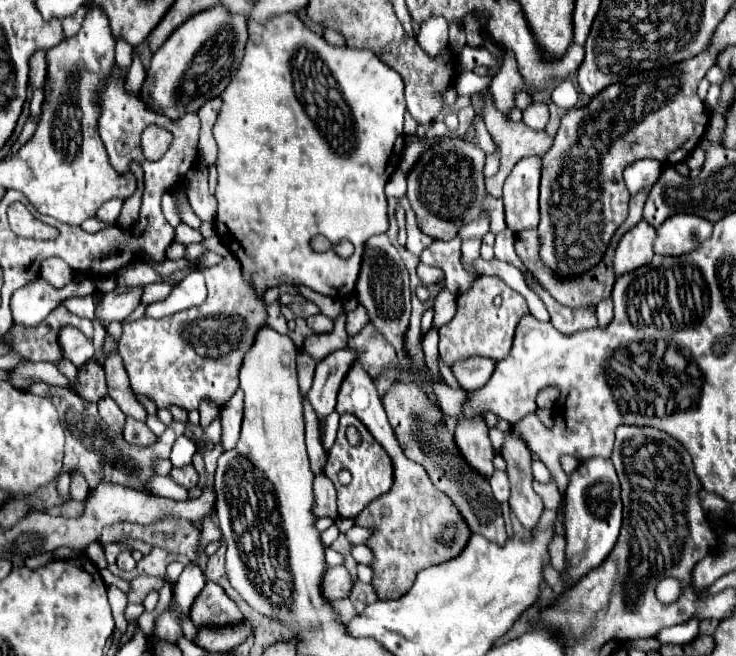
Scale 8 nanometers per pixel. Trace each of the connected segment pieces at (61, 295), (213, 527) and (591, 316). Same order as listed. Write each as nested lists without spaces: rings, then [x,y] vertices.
[[[37,278],[13,292],[11,296],[13,324],[23,328],[35,328],[63,300],[73,296],[87,296],[93,290],[95,290],[95,282],[91,278],[85,278],[81,284],[71,282],[61,290],[55,290],[43,278]]]
[[[207,518],[203,522],[205,522],[205,532],[201,534],[201,548],[205,548],[211,540],[219,540],[221,538],[221,532],[219,532],[217,524],[213,522],[213,518]]]
[[[535,290],[535,292],[545,302],[547,310],[551,312],[551,324],[561,334],[575,334],[579,330],[587,330],[587,328],[595,328],[597,326],[597,318],[595,318],[595,310],[593,308],[571,310],[567,306],[561,306],[557,300],[553,300],[547,290]]]

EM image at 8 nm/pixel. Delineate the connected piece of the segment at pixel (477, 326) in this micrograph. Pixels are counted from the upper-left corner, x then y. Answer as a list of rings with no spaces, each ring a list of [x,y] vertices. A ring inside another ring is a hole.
[[[479,276],[471,290],[457,296],[457,314],[453,320],[439,328],[439,346],[443,352],[443,362],[451,366],[457,360],[467,360],[471,356],[507,356],[513,346],[515,328],[521,316],[527,316],[529,308],[525,298],[511,290],[499,276]],[[495,296],[503,296],[503,304],[497,308],[493,304]]]

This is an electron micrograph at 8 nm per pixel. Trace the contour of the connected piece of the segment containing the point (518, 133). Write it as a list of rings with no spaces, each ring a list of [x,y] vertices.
[[[489,88],[481,90],[479,94],[483,96],[483,108],[481,108],[481,112],[483,112],[483,116],[485,116],[487,130],[489,130],[491,138],[493,138],[493,140],[499,144],[499,148],[501,148],[501,168],[499,168],[499,172],[497,172],[495,176],[487,178],[485,184],[487,184],[487,192],[489,192],[491,196],[501,198],[501,188],[503,188],[503,182],[505,182],[505,178],[509,176],[511,168],[513,168],[521,158],[525,158],[525,156],[545,154],[545,152],[551,148],[551,144],[553,144],[553,136],[549,136],[545,130],[531,130],[531,128],[525,126],[523,122],[517,122],[517,124],[515,124],[515,122],[507,120],[505,114],[503,114],[503,112],[497,112],[497,106],[493,106],[493,96],[489,96]]]

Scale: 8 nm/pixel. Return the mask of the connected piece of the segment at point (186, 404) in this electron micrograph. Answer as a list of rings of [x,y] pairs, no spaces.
[[[227,256],[219,264],[205,268],[205,280],[209,296],[201,306],[169,314],[161,320],[141,318],[123,324],[123,334],[119,338],[119,354],[123,356],[131,388],[151,398],[157,408],[167,408],[175,404],[185,410],[195,410],[203,400],[209,400],[215,406],[223,406],[239,388],[239,368],[241,360],[245,358],[245,352],[253,346],[257,332],[267,326],[269,314],[265,308],[265,300],[251,284],[245,284],[241,264],[237,264],[235,256]]]

